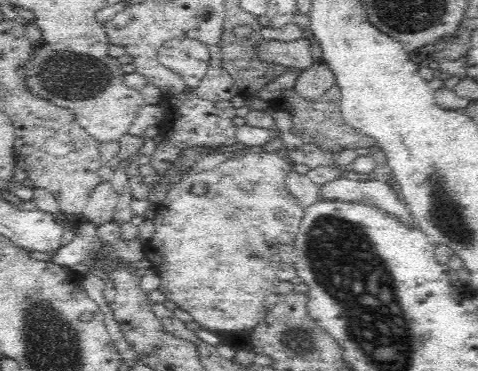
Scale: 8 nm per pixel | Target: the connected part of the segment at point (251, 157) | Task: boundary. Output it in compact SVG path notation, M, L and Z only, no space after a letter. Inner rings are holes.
M249 153L246 154L246 156L242 156L242 158L226 160L226 162L218 164L215 168L200 173L189 174L184 181L175 184L166 193L164 200L155 204L155 207L159 210L159 215L153 218L155 233L152 239L149 240L149 242L143 243L145 258L150 261L150 268L160 276L161 283L159 290L163 292L166 299L171 302L172 307L178 307L189 312L193 316L193 320L198 322L205 330L212 333L217 331L230 333L231 331L250 330L264 320L265 313L267 312L266 297L276 293L276 286L278 286L279 283L277 270L282 262L278 252L280 252L284 245L292 245L306 210L306 206L303 206L297 198L286 190L285 178L286 174L291 170L290 167L291 166L288 165L288 162L286 162L284 158L280 158L280 156L277 156L275 153ZM196 184L201 184L206 191L202 194L193 193L192 189Z

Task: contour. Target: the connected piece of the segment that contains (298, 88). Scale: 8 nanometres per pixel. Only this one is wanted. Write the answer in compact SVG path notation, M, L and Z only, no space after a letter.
M319 62L308 69L301 71L293 87L298 97L306 101L315 101L318 97L326 94L336 85L336 80L329 68Z

